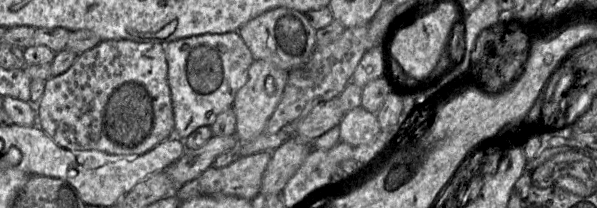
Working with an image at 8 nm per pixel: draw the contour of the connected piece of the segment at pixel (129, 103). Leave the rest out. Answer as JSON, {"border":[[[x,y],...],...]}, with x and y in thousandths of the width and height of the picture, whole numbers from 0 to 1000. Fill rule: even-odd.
{"border":[[[178,192],[132,260],[111,346],[75,389],[72,457],[62,500],[62,601],[109,716],[164,721],[211,750],[235,750],[291,654],[293,577],[275,212]]]}

